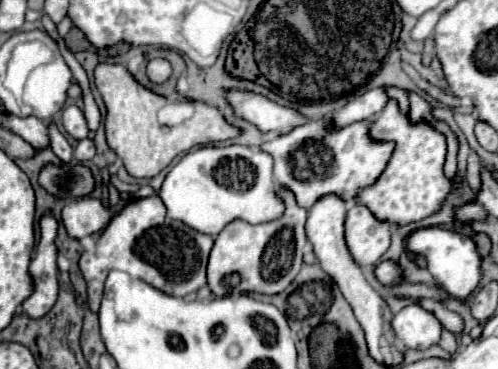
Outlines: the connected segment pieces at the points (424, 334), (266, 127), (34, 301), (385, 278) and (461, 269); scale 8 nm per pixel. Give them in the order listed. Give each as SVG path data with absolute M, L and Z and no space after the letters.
M409 304L393 316L393 332L401 346L425 350L439 342L441 322L421 308L419 304Z
M229 88L225 92L225 100L237 118L255 124L263 134L289 134L289 130L311 122L311 118L299 110L281 106L267 96L249 90Z
M43 216L41 218L41 240L37 244L37 250L35 250L35 256L33 256L31 268L29 268L31 276L35 280L35 292L23 302L23 310L31 318L45 316L57 300L57 246L55 246L55 238L57 238L57 220L53 216Z
M385 260L385 262L381 262L381 264L377 266L375 276L377 276L377 280L379 280L381 284L385 284L385 286L393 286L393 284L403 282L403 272L401 272L401 268L399 268L397 264L389 262L389 260Z
M441 226L419 228L409 234L407 250L415 258L423 258L427 264L427 270L431 272L435 282L461 302L465 302L473 294L473 290L477 288L477 284L481 280L481 256L477 252L477 246L471 236L465 236L465 234L459 234L455 230L447 230Z

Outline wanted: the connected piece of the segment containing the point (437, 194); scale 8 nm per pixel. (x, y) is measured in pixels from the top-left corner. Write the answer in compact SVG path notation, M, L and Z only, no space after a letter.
M389 98L385 110L375 116L369 136L377 142L395 142L395 152L381 178L377 178L373 186L361 188L355 202L369 208L379 222L389 222L391 226L407 226L437 214L453 190L453 178L445 176L445 136L425 120L411 122L409 114L403 114L393 98Z

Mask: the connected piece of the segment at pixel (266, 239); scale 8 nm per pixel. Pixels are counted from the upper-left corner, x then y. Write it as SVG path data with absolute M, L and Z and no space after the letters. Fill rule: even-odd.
M279 186L279 196L285 204L285 212L281 218L257 226L247 224L243 220L233 220L215 238L215 246L211 250L207 266L209 288L213 290L215 296L247 292L279 294L299 274L299 268L303 264L303 246L307 242L305 236L307 210L297 206L291 190ZM231 276L239 276L239 280L233 280Z

